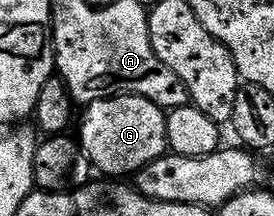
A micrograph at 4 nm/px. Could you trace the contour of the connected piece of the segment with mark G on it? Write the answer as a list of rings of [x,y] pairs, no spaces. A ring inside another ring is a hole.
[[[127,94],[122,96],[108,96],[105,100],[95,100],[94,102],[90,102],[89,104],[83,105],[81,114],[78,116],[78,124],[80,120],[80,136],[78,135],[78,143],[82,151],[86,154],[86,158],[88,159],[88,163],[92,165],[93,169],[97,173],[105,172],[105,177],[108,178],[124,178],[124,175],[134,174],[136,173],[142,166],[146,166],[146,162],[150,162],[154,158],[158,158],[159,156],[164,155],[166,149],[168,148],[168,139],[166,138],[166,128],[164,117],[166,115],[165,109],[162,109],[154,103],[153,100],[147,100],[144,96],[129,96]]]

